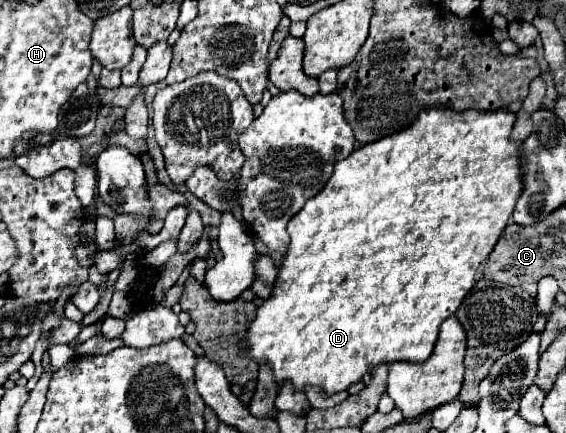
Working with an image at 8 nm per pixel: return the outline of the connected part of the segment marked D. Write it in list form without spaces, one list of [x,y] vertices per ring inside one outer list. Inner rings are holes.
[[[426,109],[426,113],[422,113],[414,125],[410,125],[410,129],[402,129],[402,133],[382,137],[382,141],[362,145],[350,157],[334,165],[334,173],[318,197],[308,199],[302,211],[290,219],[288,235],[292,237],[292,243],[286,251],[282,269],[278,271],[272,297],[258,307],[256,319],[250,323],[250,329],[246,333],[246,345],[250,347],[248,355],[258,363],[266,359],[272,365],[278,387],[284,381],[292,381],[296,391],[304,391],[306,385],[322,385],[324,391],[332,395],[346,391],[352,383],[358,383],[362,375],[374,371],[380,361],[422,363],[430,357],[442,321],[456,313],[466,293],[474,287],[480,265],[488,259],[498,237],[508,225],[508,219],[512,217],[518,197],[522,195],[522,143],[510,139],[514,121],[516,113],[506,109],[498,109],[498,113],[454,113],[452,109]]]

